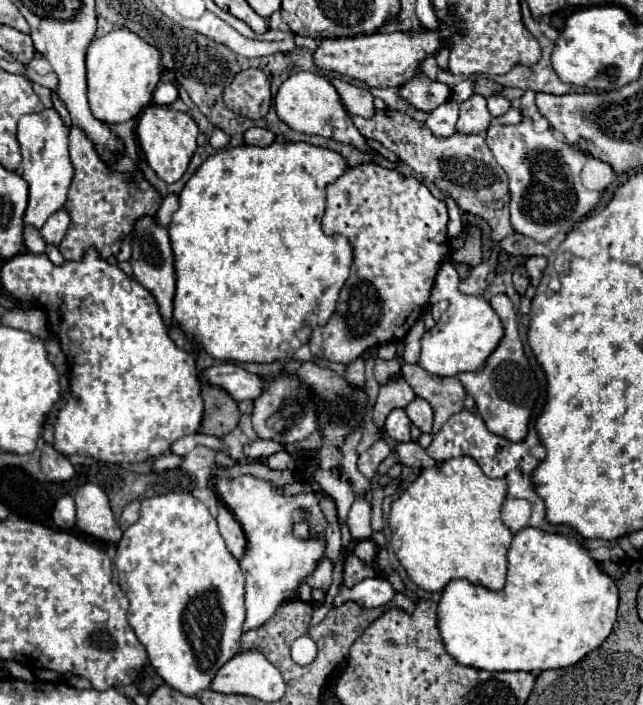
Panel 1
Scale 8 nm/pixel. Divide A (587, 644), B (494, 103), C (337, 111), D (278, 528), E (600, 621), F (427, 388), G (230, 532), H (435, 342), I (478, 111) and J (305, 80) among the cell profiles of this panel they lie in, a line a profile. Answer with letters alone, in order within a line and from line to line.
A E
B
C J
D
F
G
H
I

